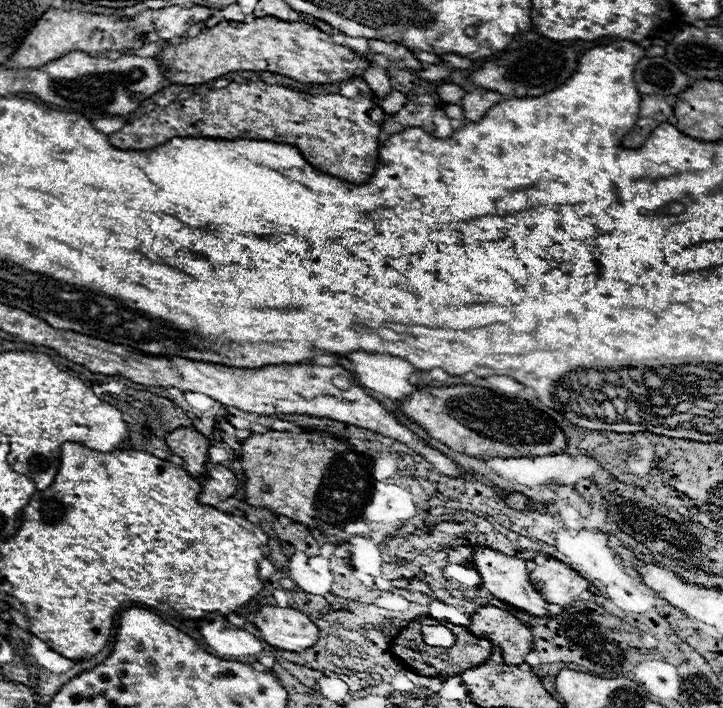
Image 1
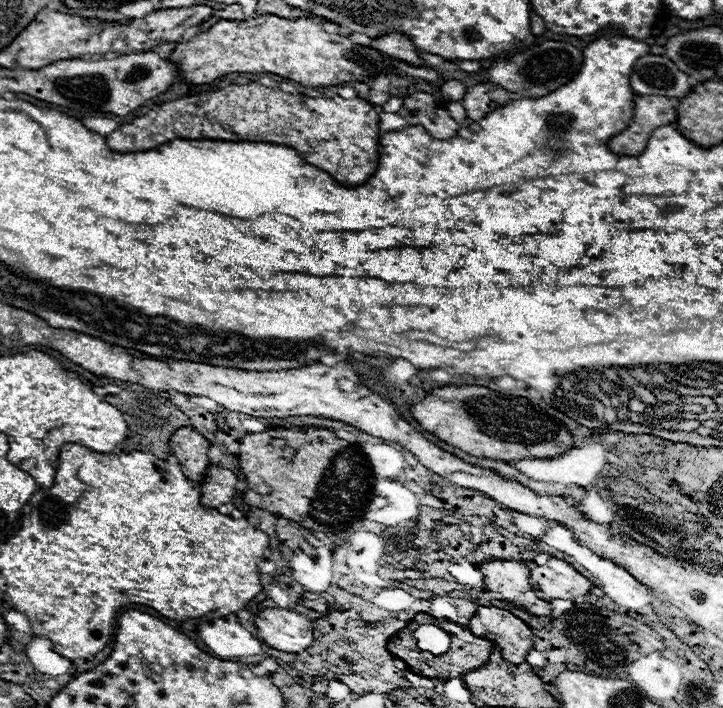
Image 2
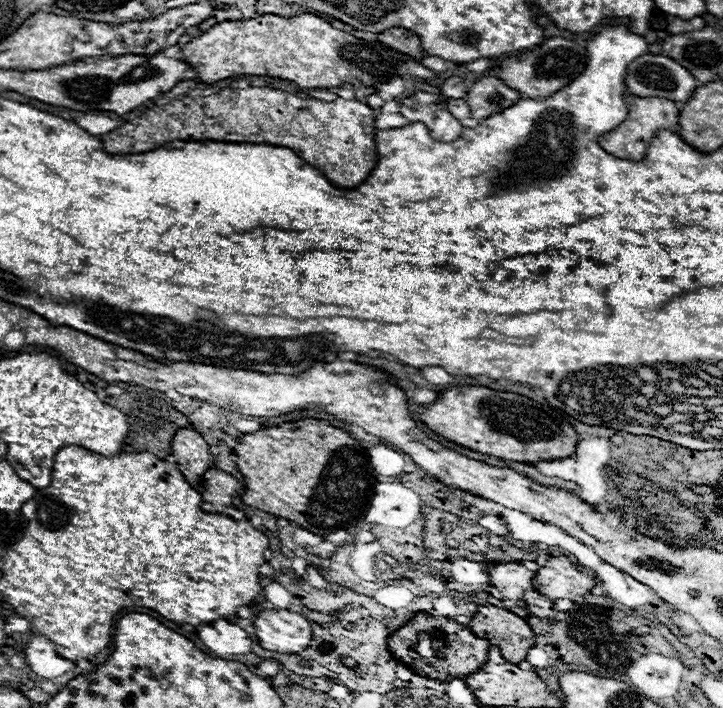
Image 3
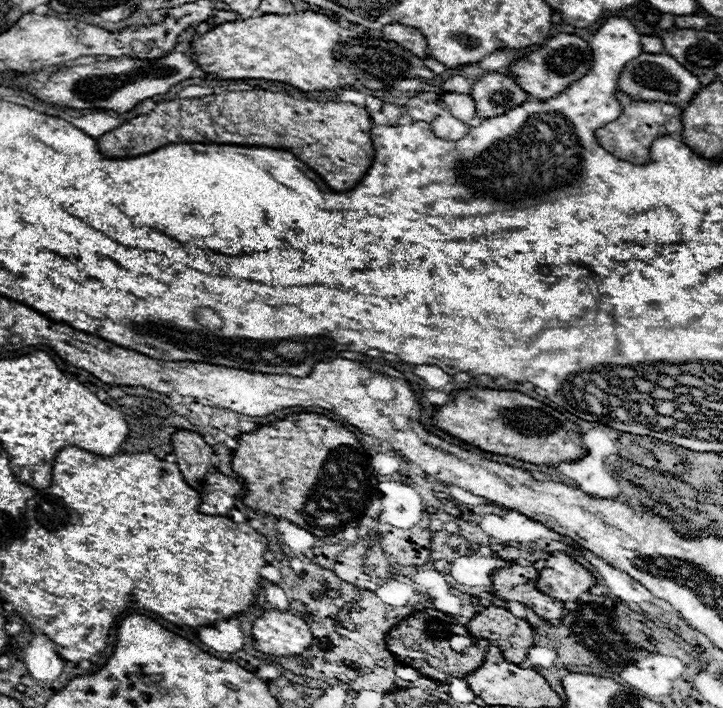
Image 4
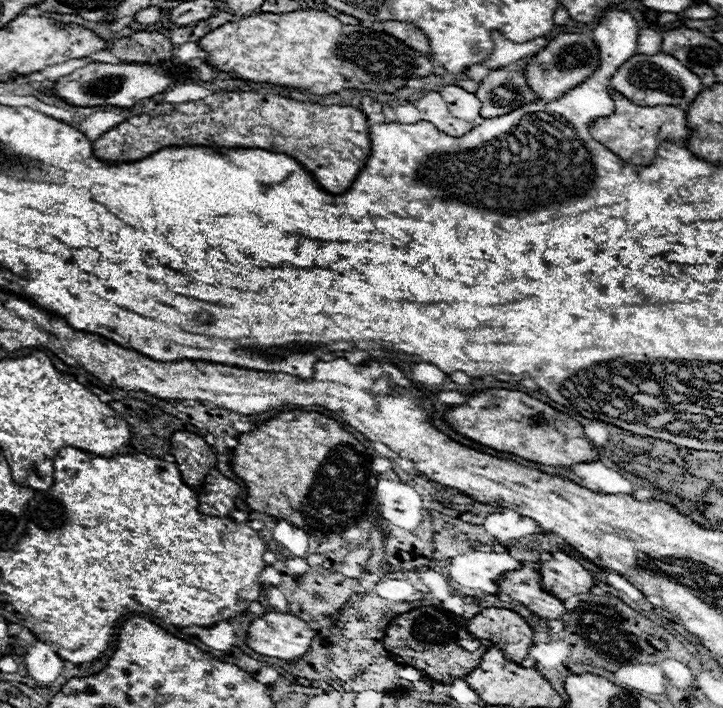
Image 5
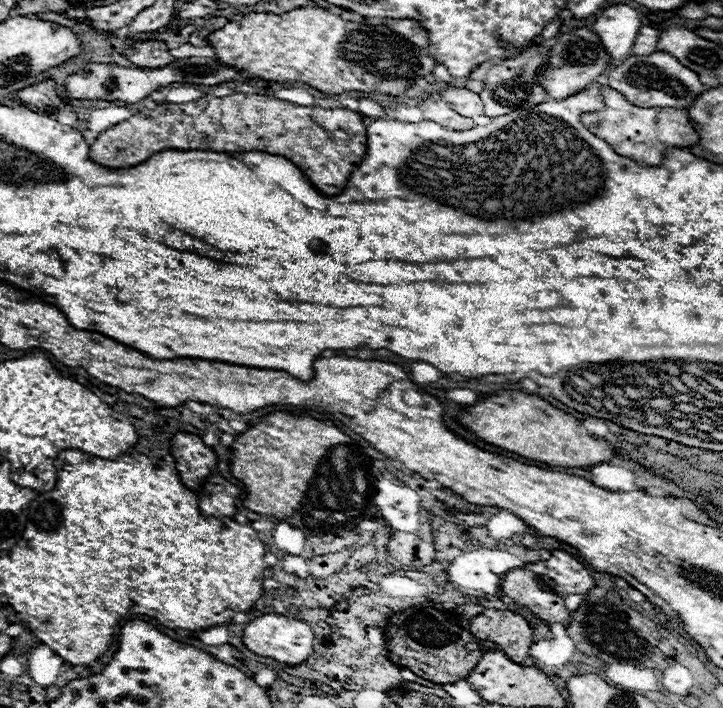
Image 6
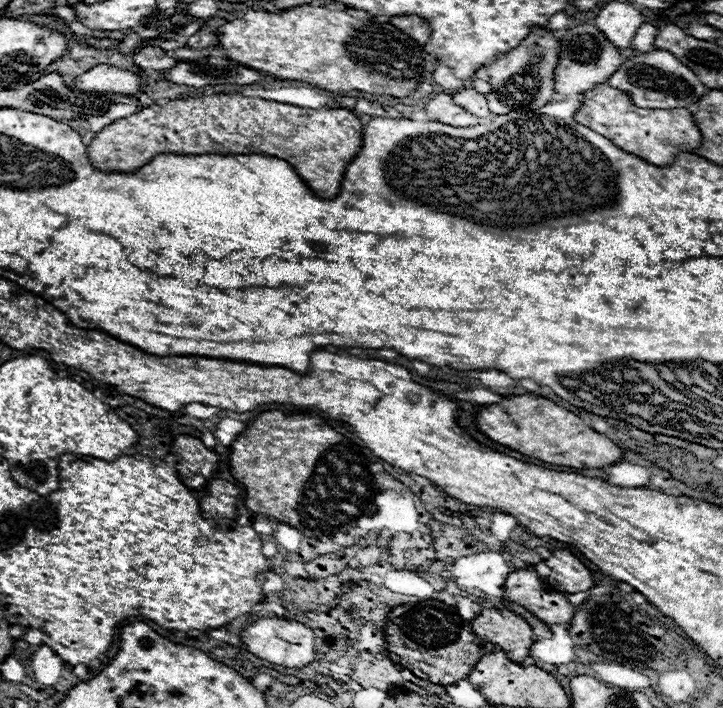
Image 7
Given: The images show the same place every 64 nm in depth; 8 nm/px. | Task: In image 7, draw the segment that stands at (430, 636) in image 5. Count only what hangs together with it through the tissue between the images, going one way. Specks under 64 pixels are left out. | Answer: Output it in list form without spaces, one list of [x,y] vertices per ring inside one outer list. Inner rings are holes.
[[[406,604],[392,608],[386,618],[384,640],[388,644],[386,650],[390,652],[388,656],[392,658],[392,662],[410,670],[414,676],[440,686],[464,680],[484,654],[496,650],[494,644],[484,644],[482,640],[478,640],[474,632],[452,624],[442,610],[424,604]]]

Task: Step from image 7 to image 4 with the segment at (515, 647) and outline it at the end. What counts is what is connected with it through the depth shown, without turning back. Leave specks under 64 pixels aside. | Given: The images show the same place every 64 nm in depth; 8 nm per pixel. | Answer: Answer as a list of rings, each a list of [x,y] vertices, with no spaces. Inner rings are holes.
[[[480,606],[478,614],[468,622],[468,632],[498,646],[502,656],[514,664],[524,662],[528,648],[534,646],[532,626],[510,610],[496,606]]]

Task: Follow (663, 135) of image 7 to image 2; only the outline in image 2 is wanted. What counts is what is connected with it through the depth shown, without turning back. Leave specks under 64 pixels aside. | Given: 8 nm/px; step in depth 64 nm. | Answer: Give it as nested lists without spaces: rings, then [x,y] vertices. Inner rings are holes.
[[[636,96],[634,106],[636,110],[630,128],[610,140],[610,150],[616,154],[638,156],[656,128],[676,124],[676,108],[670,98]]]

